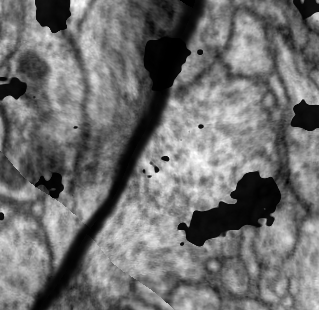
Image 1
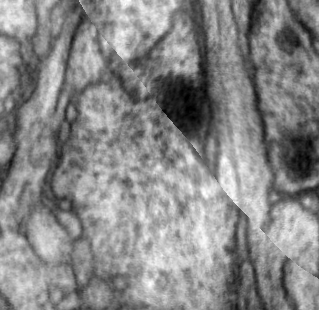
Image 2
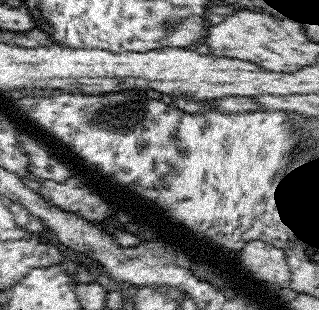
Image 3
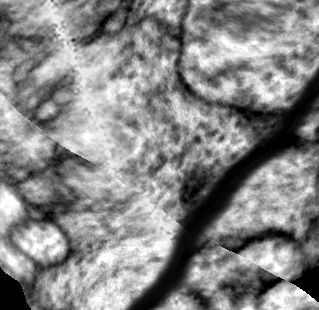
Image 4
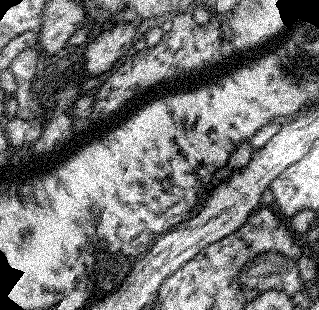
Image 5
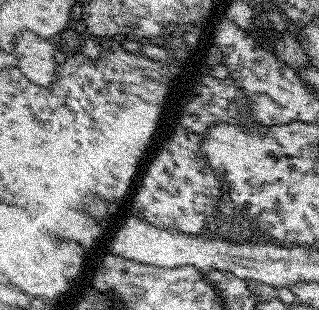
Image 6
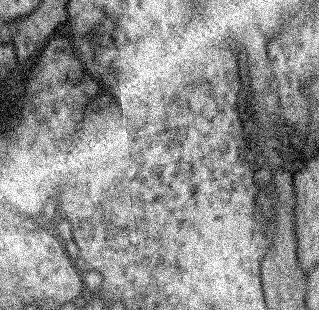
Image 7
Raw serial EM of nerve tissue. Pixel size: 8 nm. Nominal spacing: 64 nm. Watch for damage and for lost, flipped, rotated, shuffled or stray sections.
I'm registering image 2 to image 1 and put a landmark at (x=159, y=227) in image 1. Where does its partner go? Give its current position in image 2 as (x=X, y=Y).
(x=173, y=247)

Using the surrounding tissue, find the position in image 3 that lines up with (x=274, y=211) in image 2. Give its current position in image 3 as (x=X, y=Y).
(x=219, y=51)

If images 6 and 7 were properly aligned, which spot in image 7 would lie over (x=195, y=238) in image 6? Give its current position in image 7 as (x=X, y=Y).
(x=238, y=53)

